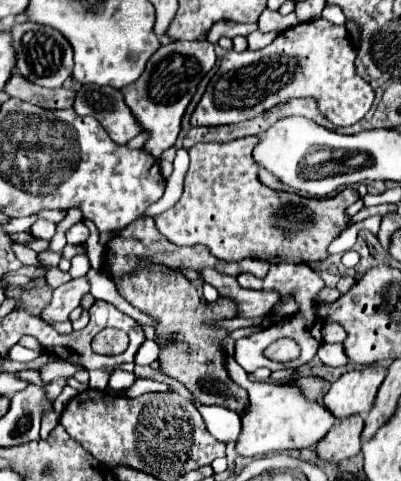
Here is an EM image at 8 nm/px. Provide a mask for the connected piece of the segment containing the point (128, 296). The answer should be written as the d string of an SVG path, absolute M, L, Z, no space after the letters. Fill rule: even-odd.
M161 266L135 272L131 276L125 276L123 280L115 280L115 284L119 294L129 304L159 320L157 344L165 348L159 356L161 370L167 376L181 380L201 404L219 404L243 416L247 412L247 394L227 376L226 354L219 348L219 340L225 338L227 332L211 330L205 326L205 320L209 318L233 318L237 314L235 302L229 298L219 298L217 302L207 304L197 296L195 286L183 274L165 270ZM167 338L175 338L177 344L169 344Z

